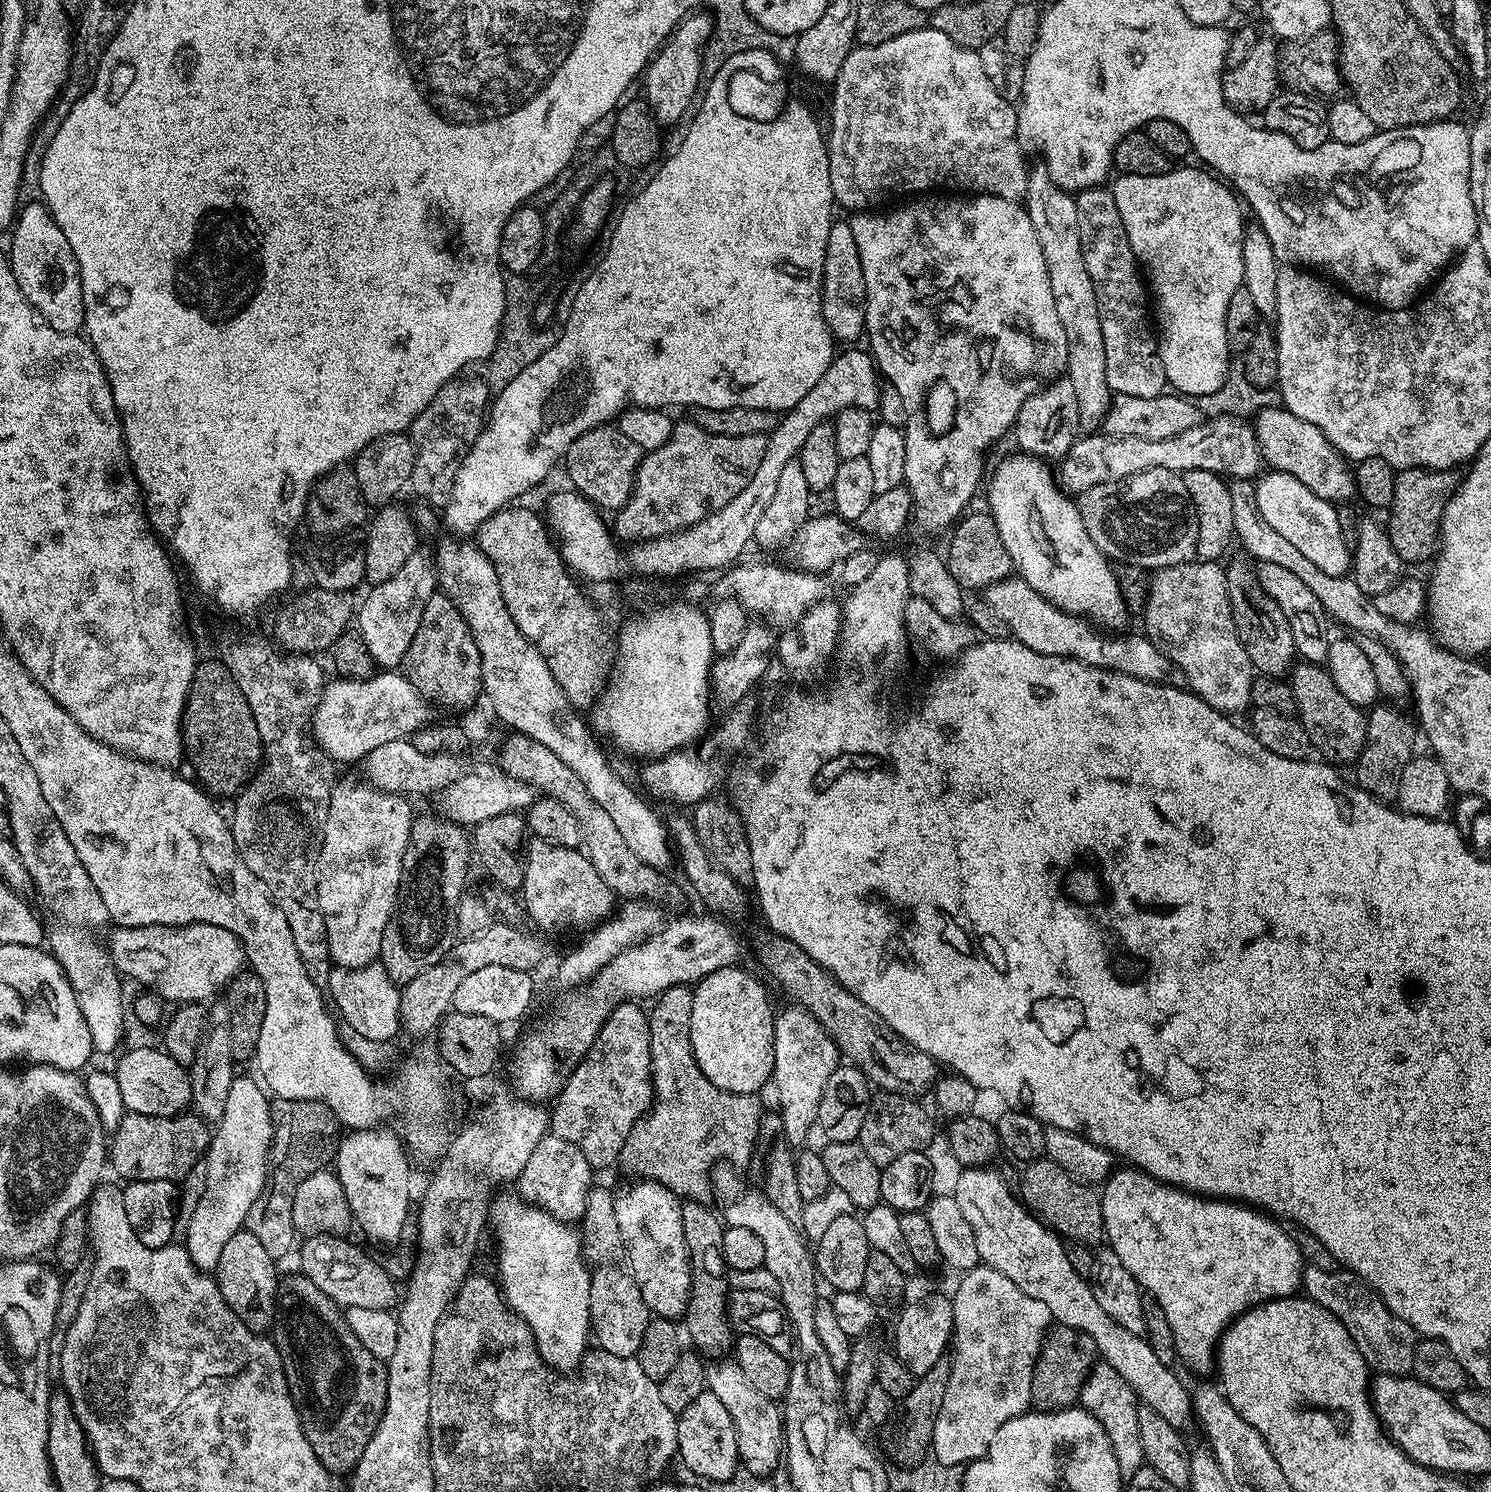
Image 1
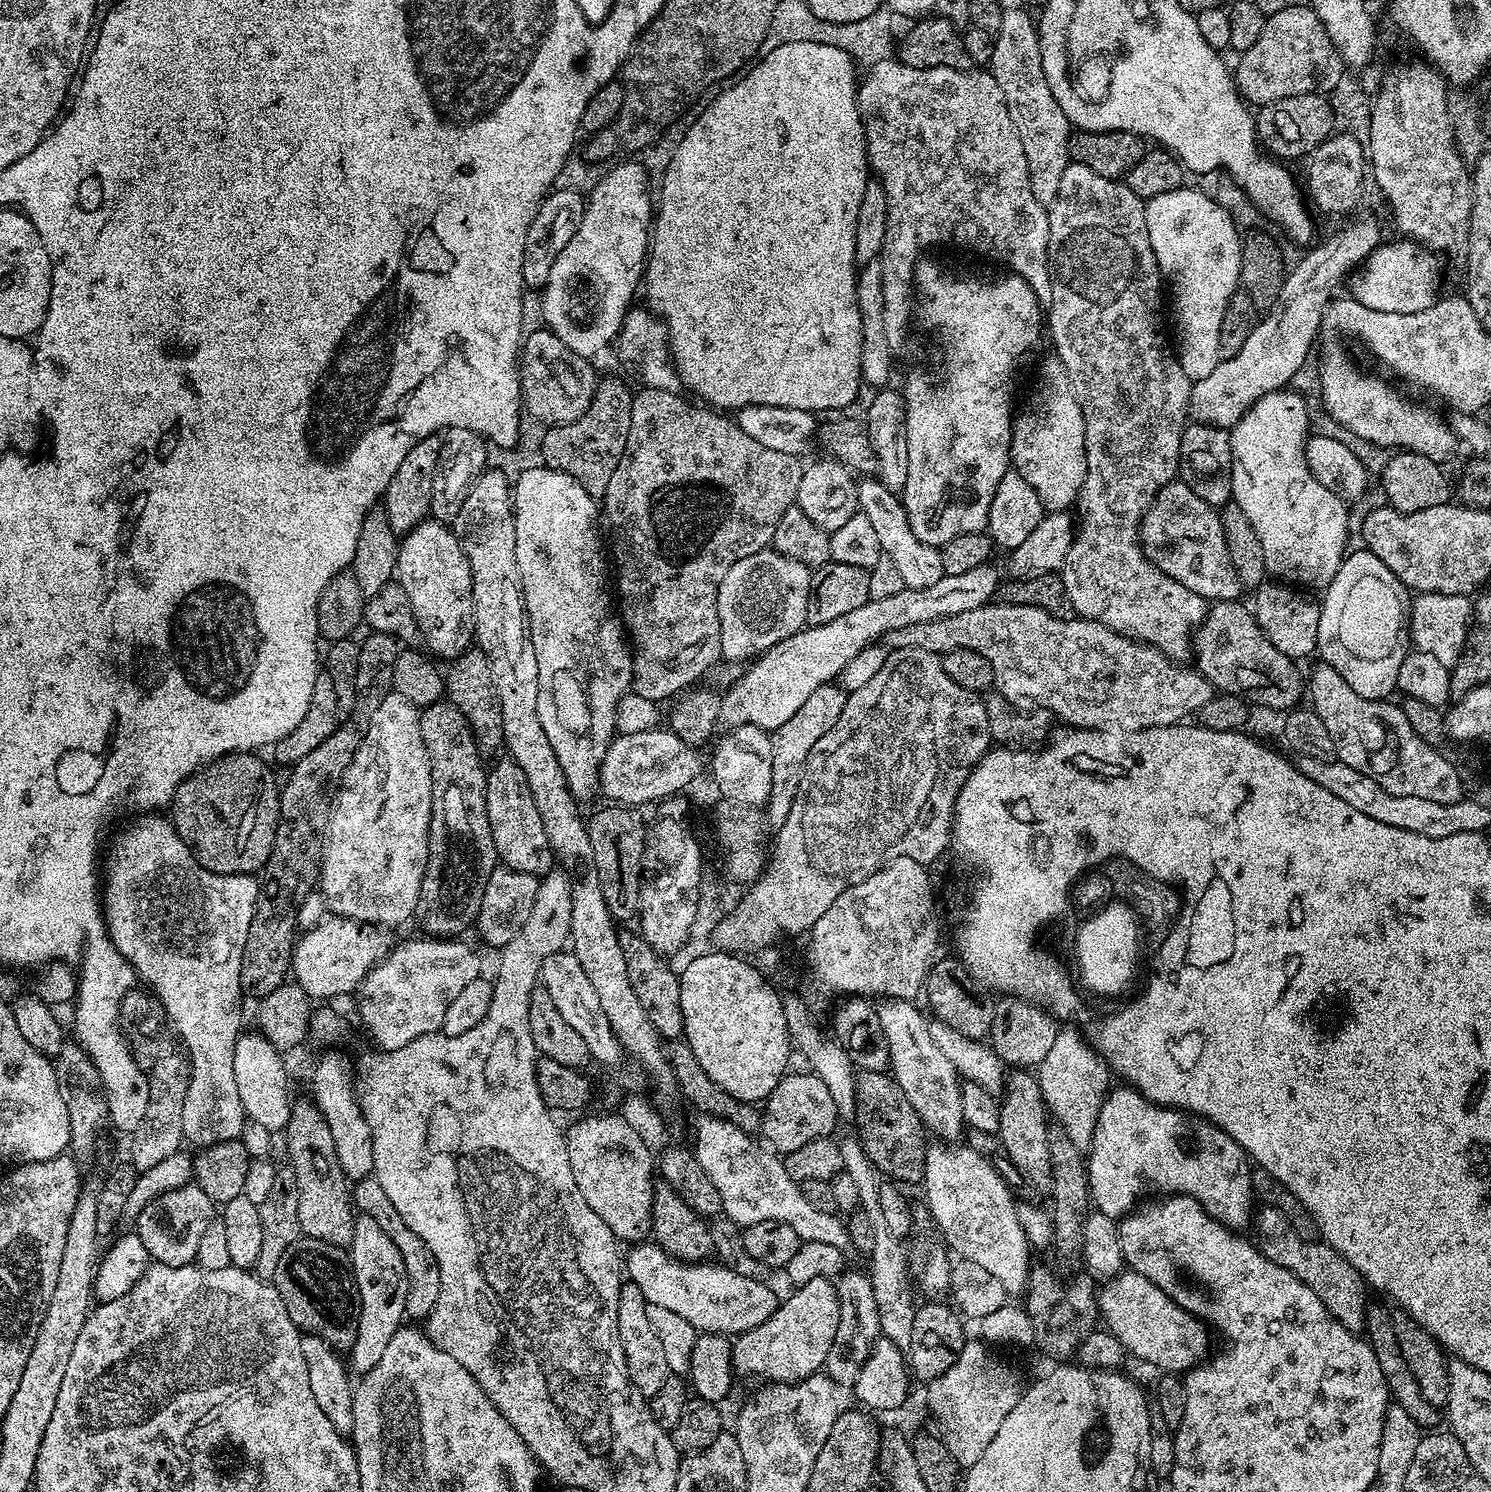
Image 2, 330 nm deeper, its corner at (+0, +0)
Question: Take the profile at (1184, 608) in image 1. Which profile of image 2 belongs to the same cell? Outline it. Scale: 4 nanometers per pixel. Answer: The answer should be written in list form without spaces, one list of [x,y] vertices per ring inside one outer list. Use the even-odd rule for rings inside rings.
[[[1069,162],[1069,164],[1068,164],[1068,165],[1067,165],[1067,166],[1066,166],[1066,170],[1065,170],[1065,171],[1064,171],[1064,173],[1063,173],[1063,174],[1062,174],[1062,183],[1061,183],[1061,184],[1059,184],[1059,186],[1058,186],[1058,194],[1057,194],[1057,195],[1056,195],[1056,199],[1055,199],[1055,200],[1053,200],[1053,201],[1051,201],[1051,204],[1050,204],[1050,207],[1049,207],[1049,208],[1048,208],[1048,272],[1049,272],[1049,273],[1050,273],[1050,275],[1052,275],[1052,303],[1051,303],[1051,305],[1050,305],[1050,311],[1052,311],[1052,313],[1051,313],[1051,312],[1050,312],[1050,311],[1049,311],[1049,312],[1048,312],[1048,313],[1047,313],[1047,316],[1046,316],[1046,328],[1047,328],[1047,331],[1048,331],[1048,332],[1049,332],[1049,333],[1050,333],[1050,332],[1051,332],[1051,331],[1052,331],[1052,344],[1053,344],[1053,346],[1054,346],[1054,347],[1056,347],[1056,348],[1053,348],[1053,349],[1054,349],[1054,352],[1055,352],[1055,355],[1057,355],[1057,356],[1059,356],[1059,357],[1060,357],[1060,361],[1061,361],[1061,362],[1063,362],[1063,364],[1064,364],[1064,365],[1065,365],[1065,366],[1066,366],[1066,374],[1067,374],[1067,375],[1068,375],[1068,377],[1069,377],[1069,378],[1070,378],[1070,386],[1071,386],[1071,387],[1072,387],[1072,389],[1073,389],[1073,390],[1074,390],[1074,394],[1075,394],[1075,395],[1076,395],[1076,401],[1077,401],[1077,402],[1078,402],[1078,403],[1079,403],[1079,404],[1080,404],[1080,409],[1081,409],[1081,410],[1082,410],[1082,418],[1083,418],[1083,419],[1084,419],[1084,425],[1085,425],[1085,426],[1086,426],[1086,478],[1085,478],[1085,479],[1084,479],[1084,484],[1083,484],[1083,486],[1081,486],[1081,488],[1080,488],[1080,494],[1079,494],[1079,497],[1078,497],[1078,508],[1079,508],[1079,504],[1080,504],[1080,516],[1079,516],[1079,514],[1078,514],[1078,520],[1079,520],[1079,524],[1078,524],[1078,527],[1077,527],[1077,528],[1076,528],[1076,529],[1075,529],[1075,536],[1074,536],[1074,538],[1073,538],[1073,542],[1072,542],[1072,545],[1071,545],[1071,546],[1070,546],[1070,548],[1069,548],[1069,553],[1068,553],[1068,554],[1066,554],[1066,558],[1065,558],[1065,560],[1064,560],[1064,562],[1063,562],[1063,565],[1062,565],[1062,567],[1061,567],[1061,568],[1060,568],[1060,569],[1059,569],[1059,572],[1058,572],[1058,575],[1059,575],[1059,577],[1060,577],[1060,580],[1061,580],[1061,581],[1062,581],[1062,583],[1063,583],[1063,584],[1064,584],[1064,585],[1065,585],[1065,586],[1066,586],[1066,594],[1067,594],[1067,595],[1068,595],[1068,597],[1069,597],[1069,598],[1070,598],[1070,602],[1071,602],[1071,603],[1072,603],[1072,605],[1073,605],[1073,606],[1074,606],[1074,610],[1075,610],[1075,611],[1076,611],[1076,614],[1077,614],[1077,617],[1080,617],[1080,618],[1083,618],[1083,619],[1086,619],[1086,620],[1096,620],[1096,621],[1098,621],[1098,622],[1099,622],[1099,623],[1100,623],[1100,624],[1105,624],[1105,625],[1106,625],[1106,626],[1107,626],[1107,628],[1113,628],[1113,629],[1114,629],[1114,630],[1115,630],[1115,632],[1121,632],[1121,634],[1123,634],[1123,636],[1130,636],[1130,637],[1132,637],[1132,639],[1134,639],[1134,640],[1140,640],[1140,641],[1142,641],[1142,642],[1143,642],[1143,643],[1144,643],[1144,644],[1152,644],[1152,645],[1154,645],[1154,647],[1155,647],[1155,648],[1157,648],[1157,649],[1158,649],[1158,650],[1159,650],[1159,652],[1165,652],[1165,653],[1166,653],[1166,655],[1168,655],[1168,656],[1169,656],[1169,658],[1171,658],[1171,659],[1172,659],[1172,660],[1175,660],[1175,661],[1177,661],[1177,662],[1184,662],[1184,661],[1187,661],[1187,660],[1184,660],[1184,659],[1186,659],[1186,658],[1187,658],[1187,659],[1189,659],[1189,657],[1191,657],[1191,656],[1192,656],[1192,638],[1193,638],[1193,635],[1194,635],[1194,629],[1195,629],[1195,628],[1196,628],[1196,627],[1197,627],[1197,626],[1198,626],[1198,625],[1200,625],[1200,624],[1201,624],[1201,623],[1202,623],[1202,621],[1204,621],[1204,616],[1205,616],[1205,615],[1206,615],[1206,613],[1208,613],[1208,610],[1209,610],[1209,607],[1210,607],[1210,604],[1209,604],[1209,601],[1206,601],[1206,600],[1204,600],[1204,599],[1202,599],[1202,598],[1201,598],[1201,597],[1200,597],[1200,596],[1199,596],[1199,595],[1198,595],[1198,594],[1194,594],[1194,590],[1186,590],[1186,586],[1182,586],[1182,582],[1174,582],[1174,578],[1170,578],[1170,574],[1162,574],[1162,570],[1158,570],[1158,566],[1154,566],[1154,565],[1153,565],[1153,564],[1151,564],[1151,563],[1150,563],[1150,561],[1149,561],[1149,560],[1148,560],[1148,559],[1146,559],[1146,558],[1145,558],[1145,556],[1144,556],[1144,549],[1143,549],[1143,548],[1141,548],[1141,546],[1140,546],[1140,523],[1141,523],[1141,522],[1142,522],[1142,518],[1143,518],[1143,517],[1144,517],[1144,511],[1146,511],[1146,510],[1147,510],[1147,508],[1148,508],[1148,507],[1150,507],[1150,506],[1151,506],[1151,504],[1152,504],[1152,499],[1154,499],[1154,497],[1156,497],[1156,494],[1157,494],[1157,492],[1161,492],[1161,490],[1163,490],[1163,488],[1165,488],[1165,487],[1166,487],[1166,485],[1168,485],[1168,484],[1170,484],[1170,483],[1172,483],[1172,481],[1173,481],[1173,480],[1175,480],[1175,479],[1177,479],[1177,476],[1178,476],[1178,473],[1179,473],[1179,472],[1176,472],[1176,471],[1178,471],[1178,470],[1179,470],[1179,468],[1180,468],[1180,467],[1181,467],[1181,468],[1182,468],[1182,461],[1181,461],[1181,458],[1180,458],[1180,435],[1181,435],[1181,434],[1182,434],[1182,433],[1183,433],[1183,432],[1184,432],[1184,430],[1185,430],[1185,427],[1186,427],[1186,413],[1187,413],[1187,412],[1188,412],[1188,411],[1189,411],[1189,400],[1190,400],[1190,398],[1191,398],[1191,388],[1192,388],[1192,385],[1193,385],[1193,381],[1191,381],[1191,380],[1189,380],[1189,378],[1188,378],[1188,375],[1187,375],[1187,374],[1186,374],[1186,370],[1182,370],[1182,366],[1181,366],[1181,365],[1180,365],[1180,362],[1179,362],[1179,359],[1178,359],[1178,356],[1177,356],[1177,353],[1176,353],[1176,352],[1175,352],[1175,351],[1174,351],[1174,348],[1173,348],[1173,345],[1172,345],[1172,344],[1171,344],[1171,343],[1170,343],[1170,340],[1169,340],[1169,344],[1170,344],[1170,345],[1168,345],[1168,340],[1167,340],[1167,338],[1166,338],[1166,337],[1164,337],[1164,316],[1163,316],[1163,314],[1162,314],[1162,313],[1160,313],[1160,311],[1162,311],[1162,310],[1163,310],[1163,308],[1164,308],[1164,311],[1165,311],[1165,308],[1166,308],[1166,292],[1165,292],[1165,289],[1164,289],[1164,288],[1163,288],[1163,287],[1162,287],[1162,277],[1161,277],[1161,274],[1160,274],[1160,267],[1159,267],[1159,266],[1158,266],[1158,262],[1157,262],[1157,261],[1156,261],[1156,259],[1155,259],[1155,258],[1154,258],[1154,250],[1153,250],[1153,249],[1152,249],[1152,247],[1151,247],[1151,246],[1150,246],[1150,234],[1149,234],[1149,233],[1148,233],[1148,231],[1147,231],[1147,230],[1146,230],[1146,218],[1145,218],[1145,217],[1144,217],[1144,206],[1145,206],[1145,201],[1143,201],[1143,200],[1141,200],[1141,199],[1140,199],[1140,196],[1139,196],[1139,195],[1138,195],[1138,194],[1134,194],[1134,190],[1130,190],[1130,189],[1129,189],[1129,188],[1128,188],[1128,186],[1127,186],[1127,183],[1124,183],[1124,182],[1121,182],[1121,181],[1120,181],[1120,180],[1119,180],[1119,179],[1114,179],[1114,180],[1111,180],[1111,179],[1110,179],[1110,178],[1106,178],[1106,177],[1105,177],[1105,176],[1103,176],[1103,175],[1102,175],[1102,174],[1094,174],[1094,170],[1090,170],[1090,166],[1082,166],[1082,165],[1081,165],[1081,164],[1074,164],[1074,163],[1071,163],[1071,162]]]

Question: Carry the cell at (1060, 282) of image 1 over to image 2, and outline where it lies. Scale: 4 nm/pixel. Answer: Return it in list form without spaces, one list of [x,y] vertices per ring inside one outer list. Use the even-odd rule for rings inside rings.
[[[1009,7],[1002,14],[1002,26],[994,33],[994,54],[990,71],[998,82],[1006,106],[1010,110],[1010,122],[1014,122],[1018,130],[1022,154],[1026,154],[1030,190],[1034,190],[1034,198],[1042,202],[1051,202],[1056,199],[1058,186],[1062,183],[1062,174],[1070,162],[1068,140],[1072,137],[1074,129],[1069,124],[1066,114],[1062,114],[1062,106],[1054,102],[1054,94],[1050,94],[1050,86],[1042,70],[1037,21],[1033,17],[1031,20],[1027,16],[1029,13],[1021,8]]]

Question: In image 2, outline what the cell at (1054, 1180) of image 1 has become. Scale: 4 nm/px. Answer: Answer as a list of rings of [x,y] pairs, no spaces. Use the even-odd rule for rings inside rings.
[[[1028,1070],[1009,1071],[1006,1076],[1006,1091],[999,1101],[999,1106],[1000,1130],[998,1135],[1010,1162],[1020,1172],[1021,1177],[1025,1181],[1028,1179],[1034,1187],[1051,1189],[1052,1167],[1048,1149],[1050,1116],[1045,1109],[1037,1077]]]

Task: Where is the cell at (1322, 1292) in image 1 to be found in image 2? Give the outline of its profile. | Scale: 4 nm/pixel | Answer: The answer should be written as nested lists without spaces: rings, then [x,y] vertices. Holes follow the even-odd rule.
[[[1264,1206],[1261,1209],[1255,1216],[1257,1215],[1256,1228],[1260,1231],[1258,1247],[1263,1256],[1270,1258],[1270,1262],[1290,1270],[1302,1282],[1306,1282],[1306,1286],[1310,1286],[1310,1290],[1314,1290],[1314,1294],[1322,1298],[1322,1306],[1326,1306],[1326,1310],[1330,1310],[1332,1317],[1342,1322],[1348,1332],[1363,1333],[1370,1297],[1367,1296],[1369,1293],[1358,1270],[1354,1270],[1354,1266],[1350,1266],[1350,1262],[1342,1258],[1342,1254],[1335,1252],[1329,1244],[1301,1238],[1276,1208]]]

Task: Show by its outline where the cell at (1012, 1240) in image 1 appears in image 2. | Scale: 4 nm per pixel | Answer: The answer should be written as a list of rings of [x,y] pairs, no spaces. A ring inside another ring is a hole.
[[[888,998],[881,1004],[884,1005],[876,1008],[876,1017],[884,1035],[884,1047],[888,1049],[890,1074],[898,1082],[898,1086],[902,1086],[902,1094],[906,1094],[910,1106],[914,1106],[914,1110],[920,1115],[925,1129],[932,1131],[933,1128],[940,1135],[937,1137],[945,1141],[959,1141],[966,1128],[960,1098],[962,1080],[931,1037],[929,1017],[924,1017],[915,1008],[917,1005],[910,1000]]]

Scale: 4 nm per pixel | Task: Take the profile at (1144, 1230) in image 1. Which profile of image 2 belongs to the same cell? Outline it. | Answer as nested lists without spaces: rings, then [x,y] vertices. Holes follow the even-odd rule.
[[[1131,1086],[1119,1087],[1113,1087],[1102,1102],[1092,1143],[1086,1149],[1088,1191],[1095,1211],[1120,1218],[1131,1212],[1137,1207],[1138,1201],[1149,1194],[1183,1194],[1193,1196],[1213,1218],[1226,1225],[1242,1223],[1244,1212],[1253,1211],[1254,1193],[1250,1161],[1238,1142],[1202,1116],[1156,1104]]]

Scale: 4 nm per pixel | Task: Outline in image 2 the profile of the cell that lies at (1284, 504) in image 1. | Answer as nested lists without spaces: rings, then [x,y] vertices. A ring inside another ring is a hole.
[[[1281,390],[1266,394],[1254,402],[1245,416],[1230,428],[1232,441],[1232,500],[1250,518],[1258,542],[1262,542],[1262,554],[1266,558],[1268,572],[1277,581],[1292,586],[1306,586],[1323,590],[1338,574],[1346,555],[1348,544],[1348,508],[1308,468],[1304,457],[1304,444],[1308,441],[1308,410],[1306,402],[1295,390]]]

